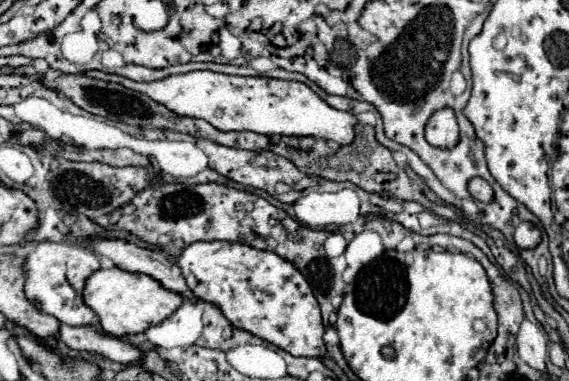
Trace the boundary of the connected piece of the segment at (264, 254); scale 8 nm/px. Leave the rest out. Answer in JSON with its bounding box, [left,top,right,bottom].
[178,241,326,357]

